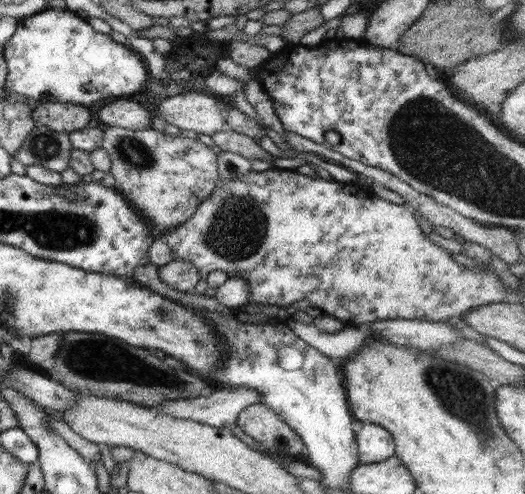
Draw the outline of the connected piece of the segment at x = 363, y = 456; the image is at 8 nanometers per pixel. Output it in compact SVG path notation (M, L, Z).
M354 420L352 430L355 433L360 464L380 463L395 455L393 435L381 426Z

